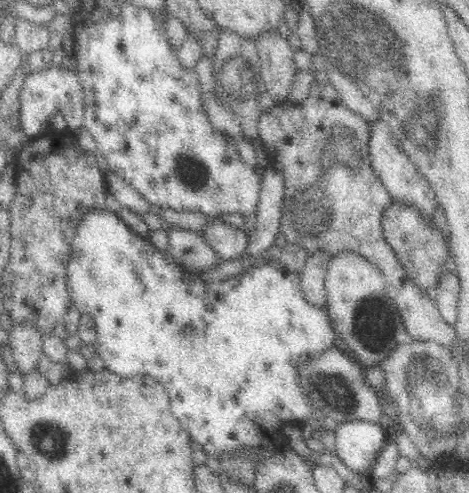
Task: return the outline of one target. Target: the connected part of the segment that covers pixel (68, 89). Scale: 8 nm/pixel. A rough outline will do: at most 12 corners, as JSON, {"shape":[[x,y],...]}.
{"shape":[[65,64],[31,71],[16,110],[28,141],[58,112],[83,126],[82,86]]}

